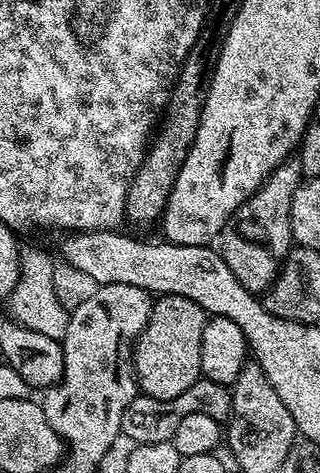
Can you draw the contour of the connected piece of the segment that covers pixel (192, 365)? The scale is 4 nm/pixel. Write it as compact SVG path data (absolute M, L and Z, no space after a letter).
M185 296L156 297L147 326L135 342L135 381L142 393L157 400L173 400L201 376L201 332L209 315Z

